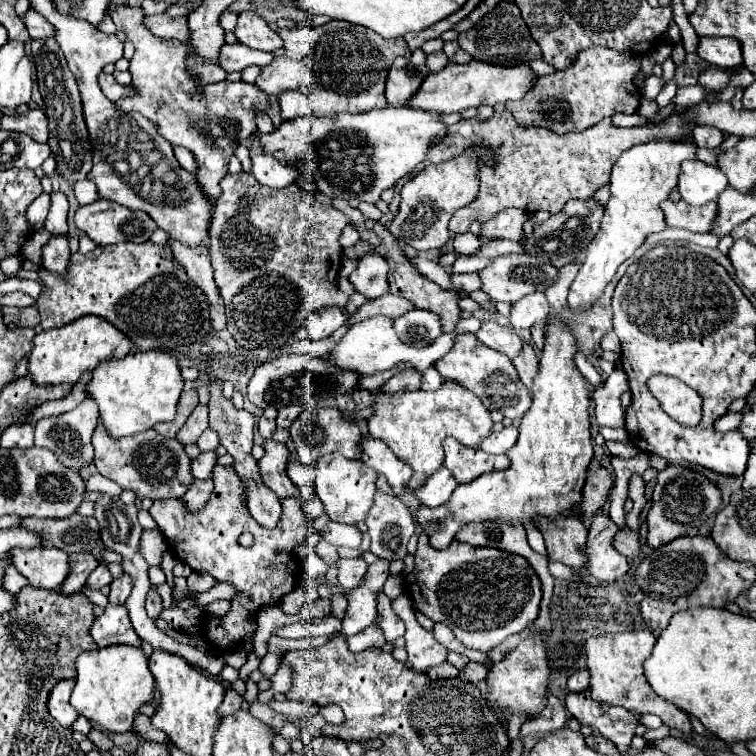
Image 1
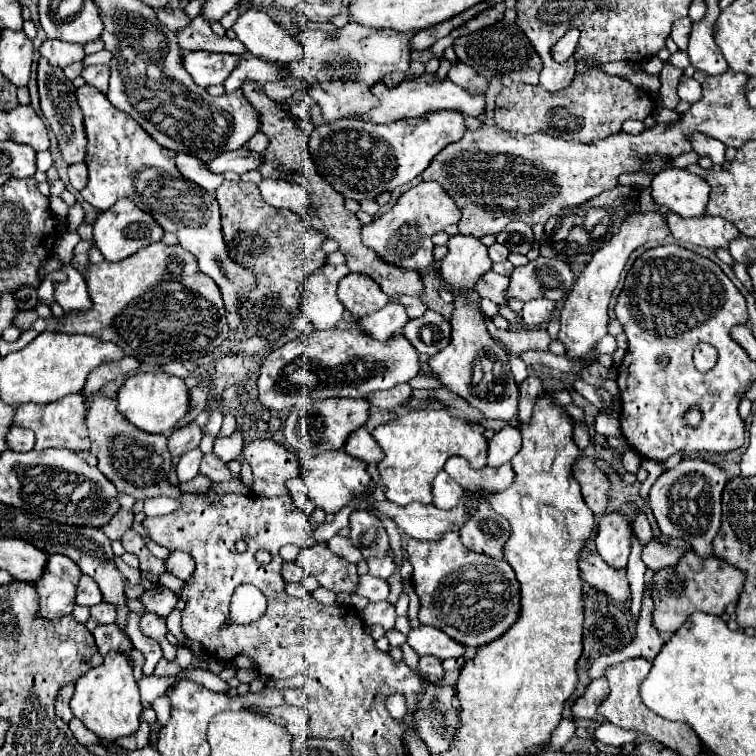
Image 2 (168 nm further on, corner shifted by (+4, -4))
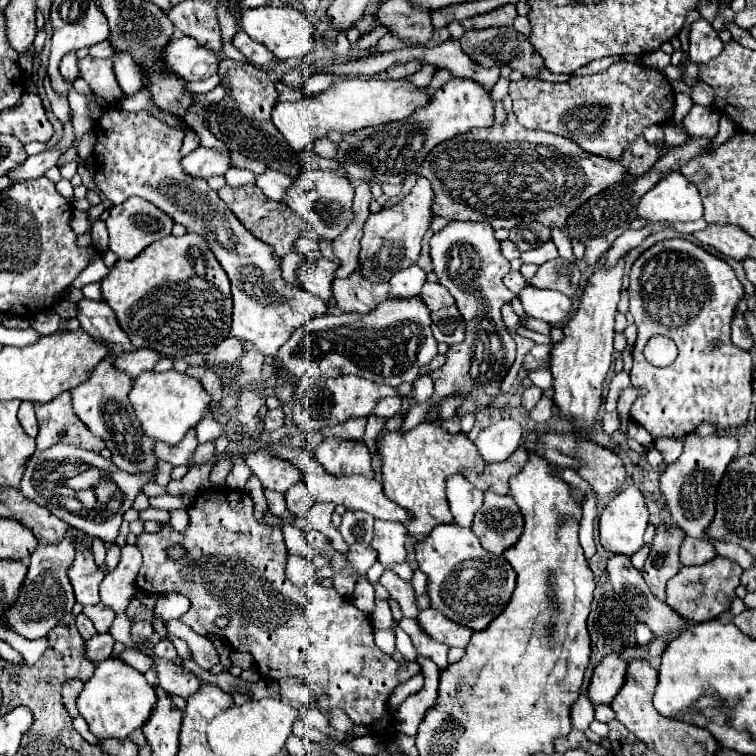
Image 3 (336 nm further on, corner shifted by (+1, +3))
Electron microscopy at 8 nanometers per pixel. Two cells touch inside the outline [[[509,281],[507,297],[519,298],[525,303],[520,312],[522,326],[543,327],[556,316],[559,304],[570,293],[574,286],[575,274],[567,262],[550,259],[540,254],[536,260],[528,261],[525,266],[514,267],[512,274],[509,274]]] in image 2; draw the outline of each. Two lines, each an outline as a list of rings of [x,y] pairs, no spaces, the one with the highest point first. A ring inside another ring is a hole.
[[[541,255],[509,274],[507,297],[529,302],[536,298],[560,304],[574,286],[575,274],[567,262]]]
[[[536,298],[525,302],[520,312],[521,324],[527,327],[543,327],[556,316],[559,304],[549,299]]]

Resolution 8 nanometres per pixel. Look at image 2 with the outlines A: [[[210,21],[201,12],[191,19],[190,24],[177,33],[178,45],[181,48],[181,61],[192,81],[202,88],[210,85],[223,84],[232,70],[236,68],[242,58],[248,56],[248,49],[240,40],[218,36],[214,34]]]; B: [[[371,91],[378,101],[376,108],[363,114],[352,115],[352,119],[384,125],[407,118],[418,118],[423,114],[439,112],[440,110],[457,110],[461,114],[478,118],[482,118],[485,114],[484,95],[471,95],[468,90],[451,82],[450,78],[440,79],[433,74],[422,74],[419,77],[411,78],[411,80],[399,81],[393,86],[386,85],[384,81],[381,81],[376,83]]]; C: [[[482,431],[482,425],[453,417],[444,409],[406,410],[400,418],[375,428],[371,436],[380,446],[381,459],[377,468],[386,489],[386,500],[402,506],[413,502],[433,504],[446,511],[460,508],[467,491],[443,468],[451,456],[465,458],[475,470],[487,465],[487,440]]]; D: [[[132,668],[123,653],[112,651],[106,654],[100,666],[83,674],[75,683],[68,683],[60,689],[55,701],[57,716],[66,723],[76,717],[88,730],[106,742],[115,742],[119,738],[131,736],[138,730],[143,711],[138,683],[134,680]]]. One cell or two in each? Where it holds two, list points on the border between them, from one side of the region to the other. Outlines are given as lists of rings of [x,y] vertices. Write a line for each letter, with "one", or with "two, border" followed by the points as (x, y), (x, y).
A: two, border (182, 52), (184, 50), (203, 49), (215, 52), (236, 53), (241, 58)
B: one
C: two, border (442, 468), (432, 481), (431, 496), (433, 503)
D: two, border (75, 683), (69, 700), (69, 708), (74, 717)

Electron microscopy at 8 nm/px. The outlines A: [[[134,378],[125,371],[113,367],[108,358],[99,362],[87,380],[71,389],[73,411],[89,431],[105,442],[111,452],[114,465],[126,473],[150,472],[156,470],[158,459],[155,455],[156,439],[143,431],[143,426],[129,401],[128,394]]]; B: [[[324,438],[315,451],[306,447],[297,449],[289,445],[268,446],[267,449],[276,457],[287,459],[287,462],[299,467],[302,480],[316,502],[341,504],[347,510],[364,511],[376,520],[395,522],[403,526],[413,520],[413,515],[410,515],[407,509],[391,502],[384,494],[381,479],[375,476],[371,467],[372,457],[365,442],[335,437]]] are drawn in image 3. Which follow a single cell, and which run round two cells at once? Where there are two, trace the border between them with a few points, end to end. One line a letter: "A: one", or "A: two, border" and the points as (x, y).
A: one
B: two, border (314, 451), (314, 458), (335, 476), (356, 473), (367, 478), (375, 477)

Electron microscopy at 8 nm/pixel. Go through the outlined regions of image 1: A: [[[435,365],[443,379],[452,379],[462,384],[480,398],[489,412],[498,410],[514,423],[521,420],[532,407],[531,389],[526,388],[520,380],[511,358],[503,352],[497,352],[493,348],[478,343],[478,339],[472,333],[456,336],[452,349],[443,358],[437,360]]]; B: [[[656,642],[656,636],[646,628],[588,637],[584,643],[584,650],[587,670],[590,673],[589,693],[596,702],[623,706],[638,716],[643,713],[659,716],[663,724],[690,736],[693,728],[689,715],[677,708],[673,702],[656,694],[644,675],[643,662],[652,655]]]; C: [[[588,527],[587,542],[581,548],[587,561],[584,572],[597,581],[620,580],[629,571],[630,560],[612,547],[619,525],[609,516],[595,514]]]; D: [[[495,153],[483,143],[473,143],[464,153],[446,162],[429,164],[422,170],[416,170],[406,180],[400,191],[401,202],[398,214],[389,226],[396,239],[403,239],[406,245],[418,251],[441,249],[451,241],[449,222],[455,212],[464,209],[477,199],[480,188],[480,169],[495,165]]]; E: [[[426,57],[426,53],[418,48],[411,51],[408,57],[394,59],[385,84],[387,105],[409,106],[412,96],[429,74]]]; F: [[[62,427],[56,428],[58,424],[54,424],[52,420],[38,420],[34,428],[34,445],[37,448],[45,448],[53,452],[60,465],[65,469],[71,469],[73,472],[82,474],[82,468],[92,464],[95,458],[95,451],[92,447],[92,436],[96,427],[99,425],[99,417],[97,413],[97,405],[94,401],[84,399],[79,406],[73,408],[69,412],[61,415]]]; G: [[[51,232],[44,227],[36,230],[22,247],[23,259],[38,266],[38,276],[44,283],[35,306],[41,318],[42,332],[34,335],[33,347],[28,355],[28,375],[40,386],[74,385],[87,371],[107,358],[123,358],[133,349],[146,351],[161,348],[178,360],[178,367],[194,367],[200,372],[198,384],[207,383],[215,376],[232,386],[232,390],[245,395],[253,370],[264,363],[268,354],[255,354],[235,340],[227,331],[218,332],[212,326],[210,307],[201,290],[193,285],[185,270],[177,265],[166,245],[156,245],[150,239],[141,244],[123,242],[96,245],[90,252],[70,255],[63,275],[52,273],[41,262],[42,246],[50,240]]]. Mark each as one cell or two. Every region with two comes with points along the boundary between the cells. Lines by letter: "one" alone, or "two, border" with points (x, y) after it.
A: one
B: one
C: one
D: one
E: one
F: one
G: two, border (43, 330), (57, 328), (80, 316), (94, 314), (115, 325), (135, 348)

